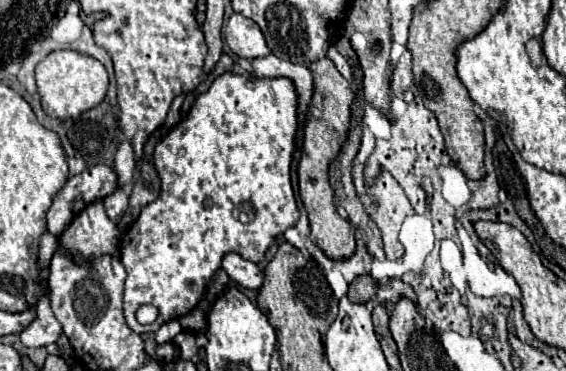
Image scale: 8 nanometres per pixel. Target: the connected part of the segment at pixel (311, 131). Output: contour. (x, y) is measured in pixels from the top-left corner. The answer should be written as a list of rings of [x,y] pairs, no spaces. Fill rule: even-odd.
[[[322,58],[312,62],[314,72],[314,96],[320,96],[320,110],[322,110],[322,122],[312,118],[306,124],[304,130],[304,146],[302,146],[302,158],[298,164],[298,186],[300,186],[300,198],[304,202],[304,208],[310,218],[310,238],[312,242],[332,260],[338,258],[350,258],[356,250],[354,230],[350,222],[342,220],[336,212],[334,204],[334,192],[328,182],[328,166],[338,156],[338,150],[342,148],[342,142],[346,142],[348,126],[350,126],[350,106],[354,100],[354,92],[348,84],[348,80],[342,78],[342,74],[336,70],[336,66],[330,62],[330,58]]]

